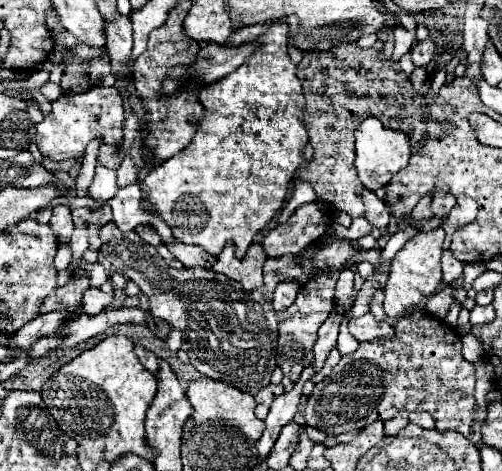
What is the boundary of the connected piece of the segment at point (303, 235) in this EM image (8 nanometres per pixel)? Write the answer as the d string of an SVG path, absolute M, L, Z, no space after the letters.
M317 203L301 205L285 225L275 227L263 239L263 249L267 257L297 255L299 251L303 251L327 231L327 227L331 225L327 217L329 215Z

